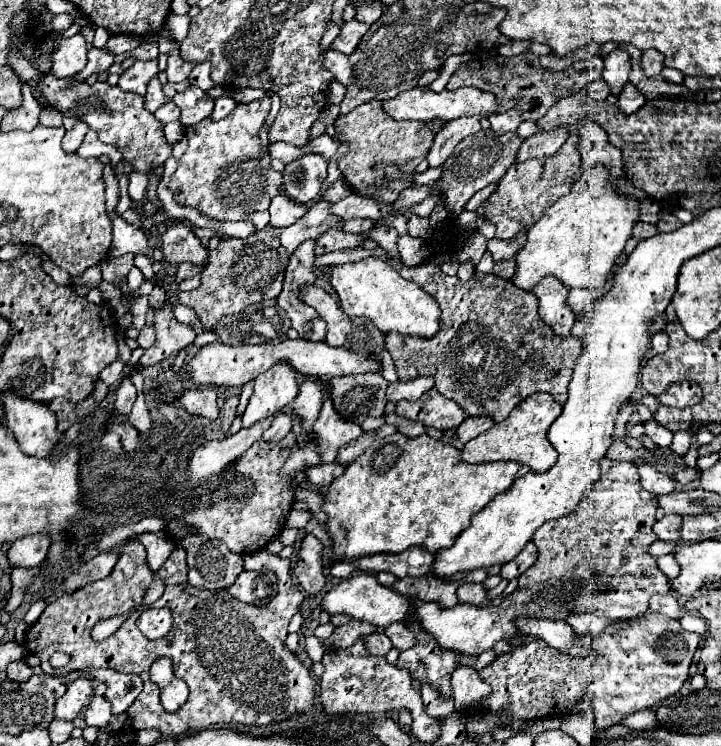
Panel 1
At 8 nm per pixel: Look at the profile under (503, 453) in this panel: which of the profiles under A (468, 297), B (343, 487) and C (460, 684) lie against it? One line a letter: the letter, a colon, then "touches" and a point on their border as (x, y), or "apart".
A: touches (526, 398)
B: touches (487, 461)
C: apart

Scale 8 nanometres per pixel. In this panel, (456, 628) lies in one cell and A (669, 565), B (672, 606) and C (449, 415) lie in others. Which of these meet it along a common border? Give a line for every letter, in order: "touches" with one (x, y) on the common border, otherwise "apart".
A: touches (662, 571)
B: touches (654, 594)
C: apart

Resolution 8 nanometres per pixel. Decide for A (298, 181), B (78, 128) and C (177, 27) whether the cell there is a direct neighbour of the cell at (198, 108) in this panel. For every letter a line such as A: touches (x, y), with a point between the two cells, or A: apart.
A: apart
B: apart
C: apart

